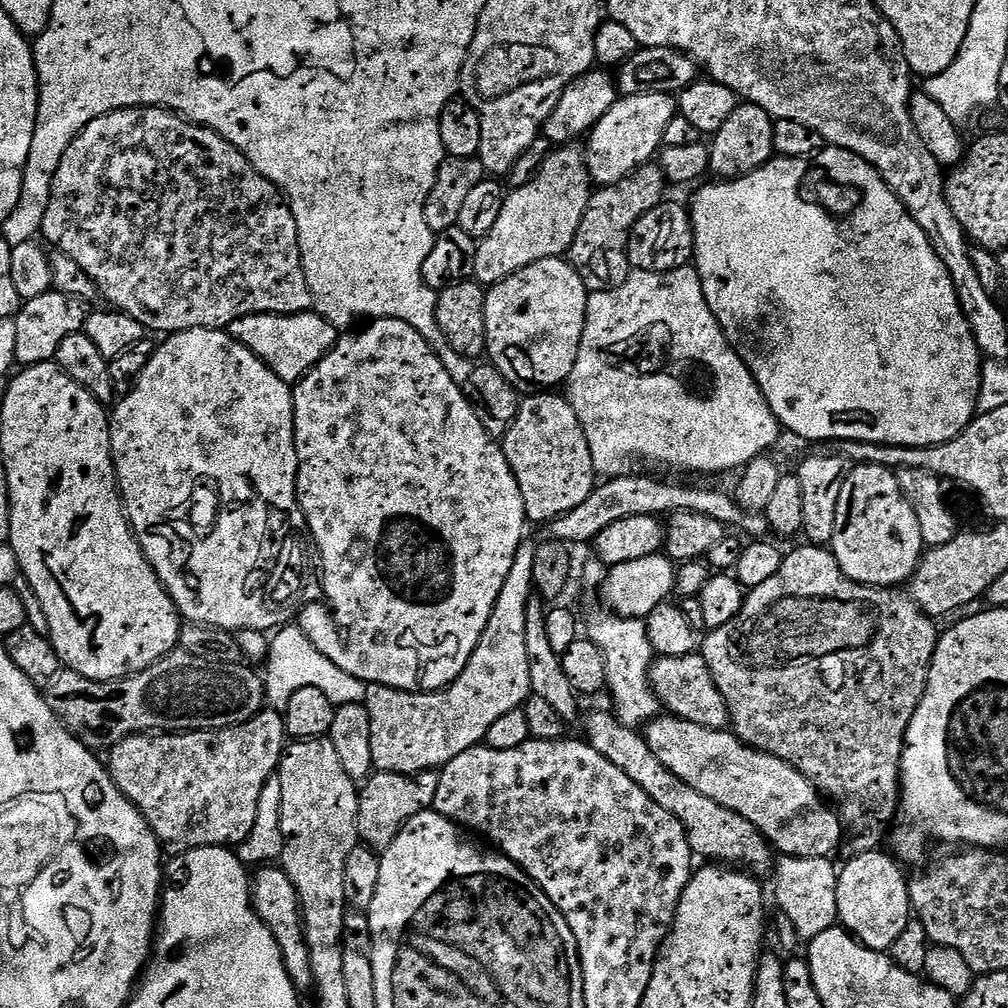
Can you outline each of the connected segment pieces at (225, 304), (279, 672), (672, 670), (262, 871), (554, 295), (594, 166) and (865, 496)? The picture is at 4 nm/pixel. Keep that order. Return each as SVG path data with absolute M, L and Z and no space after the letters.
M145 106L114 110L102 118L94 118L94 122L90 122L76 135L66 154L62 154L62 162L58 162L50 206L46 206L42 236L49 245L53 244L51 247L55 251L64 252L74 258L78 266L82 266L84 273L96 283L99 295L105 296L113 309L130 314L130 318L138 318L138 322L142 322L149 333L171 334L195 328L224 330L238 318L297 316L299 312L307 312L313 307L310 286L306 282L300 257L298 226L284 193L262 174L258 174L252 163L233 144L223 140L216 132L203 128L201 124L194 124L167 108Z
M285 626L271 637L268 657L262 664L264 677L264 699L267 707L273 712L283 714L286 706L290 706L290 698L298 694L298 690L306 690L306 686L314 686L314 690L322 690L326 698L337 706L342 704L364 704L368 698L368 685L363 680L354 678L354 674L346 674L306 638L299 626Z
M703 655L661 656L653 659L650 679L654 694L665 713L707 728L724 730L729 727L726 698L722 698L722 690L718 690L714 674L710 674L710 666L706 666Z
M260 866L251 877L252 907L255 908L260 921L272 931L278 946L282 950L282 958L286 966L286 974L290 974L292 984L301 994L311 993L314 988L310 950L304 937L304 915L300 909L298 890L294 890L294 882L279 866Z
M559 256L546 258L542 262L534 262L522 270L510 274L502 282L491 285L484 297L484 313L486 314L486 338L488 339L486 356L492 367L497 368L513 384L516 391L521 394L535 394L537 392L559 389L559 384L561 387L567 381L569 374L574 370L574 362L578 362L578 350L582 342L582 330L586 326L586 306L588 305L589 295L588 287L584 284L583 278L576 273L576 267L567 259Z
M669 94L621 95L616 104L593 126L586 140L588 173L593 181L600 186L617 184L649 163L661 151L666 126L670 126L677 114L677 101Z
M857 464L849 471L846 486L842 486L842 498L838 498L838 515L834 521L830 551L840 569L859 584L868 584L871 588L896 588L911 581L926 545L922 529L918 527L918 514L914 514L910 502L902 494L893 469L877 464Z

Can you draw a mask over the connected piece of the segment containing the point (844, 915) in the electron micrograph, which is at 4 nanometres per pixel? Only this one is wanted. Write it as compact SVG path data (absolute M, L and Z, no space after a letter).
M877 850L851 857L836 878L839 923L860 943L882 953L891 949L894 938L906 930L913 915L912 902L908 899L909 881L906 876L904 880L905 869L889 853L888 856L884 850Z

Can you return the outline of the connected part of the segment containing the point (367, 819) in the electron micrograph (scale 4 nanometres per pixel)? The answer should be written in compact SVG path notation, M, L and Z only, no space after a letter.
M373 771L359 789L358 818L356 819L356 835L367 847L373 850L389 848L398 838L400 829L410 818L419 812L432 808L434 794L438 794L439 771L415 772L414 774L398 774L397 772Z

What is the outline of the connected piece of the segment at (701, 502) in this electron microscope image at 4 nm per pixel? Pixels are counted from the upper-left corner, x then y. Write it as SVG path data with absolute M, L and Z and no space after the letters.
M613 476L597 483L596 489L582 502L582 506L574 506L566 515L547 525L547 535L554 540L562 540L569 546L594 542L606 526L614 526L614 522L622 522L622 518L642 518L654 516L667 517L673 512L693 512L706 518L714 518L719 524L741 533L749 532L749 537L764 538L769 535L767 518L759 512L747 512L738 506L735 495L719 492L716 488L687 488L684 484L667 484L664 480L655 480L652 476Z

